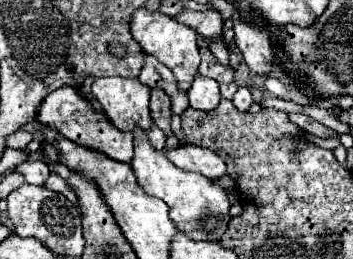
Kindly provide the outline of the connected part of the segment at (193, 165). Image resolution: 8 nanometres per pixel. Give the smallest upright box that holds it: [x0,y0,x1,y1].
[165,144,227,180]

